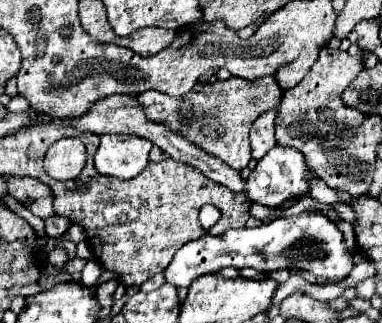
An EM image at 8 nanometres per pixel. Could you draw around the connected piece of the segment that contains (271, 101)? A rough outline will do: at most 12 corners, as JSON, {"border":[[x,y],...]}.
{"border":[[273,77],[169,97],[141,93],[149,119],[241,171],[249,129],[279,107]]}

